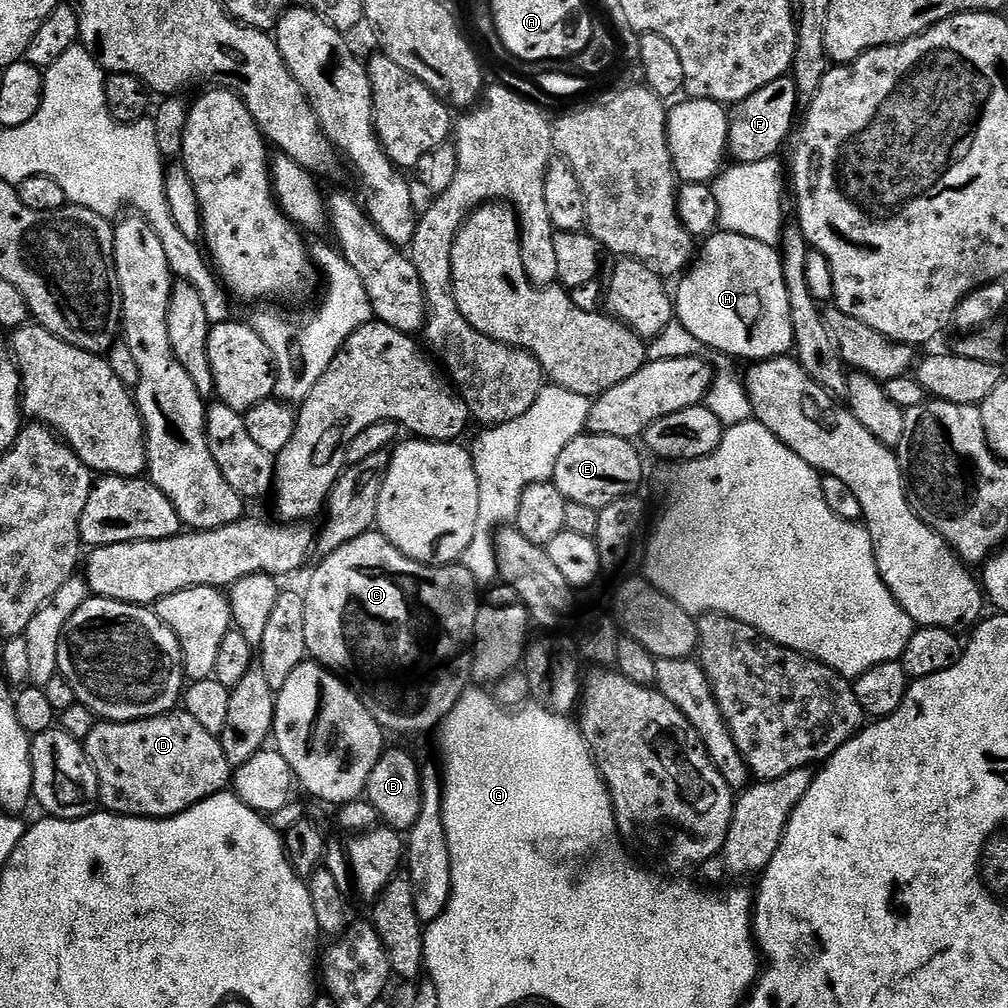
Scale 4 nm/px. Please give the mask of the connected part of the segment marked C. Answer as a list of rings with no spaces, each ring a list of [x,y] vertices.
[[[373,530],[354,538],[354,542],[346,542],[334,554],[323,557],[321,564],[312,572],[308,580],[308,589],[303,589],[302,595],[306,606],[306,646],[308,656],[315,663],[325,667],[330,672],[339,674],[349,688],[364,701],[366,710],[377,720],[385,733],[392,732],[428,732],[437,727],[454,710],[458,698],[470,684],[470,645],[473,643],[476,615],[481,608],[482,596],[476,593],[477,577],[460,562],[443,566],[419,564],[416,560],[406,558],[379,530]]]

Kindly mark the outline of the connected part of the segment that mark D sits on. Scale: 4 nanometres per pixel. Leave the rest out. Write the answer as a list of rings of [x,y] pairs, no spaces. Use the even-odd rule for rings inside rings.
[[[173,710],[145,720],[131,720],[130,722],[97,722],[94,730],[90,730],[88,737],[82,741],[86,754],[98,774],[98,786],[100,787],[100,804],[109,812],[115,812],[117,816],[140,816],[144,820],[166,820],[170,816],[177,816],[186,810],[193,808],[195,804],[200,804],[206,798],[216,796],[219,792],[225,791],[229,787],[230,781],[234,776],[233,765],[226,762],[226,754],[220,745],[220,738],[210,734],[210,730],[204,729],[203,726],[195,719],[190,718],[190,714],[183,710]]]

